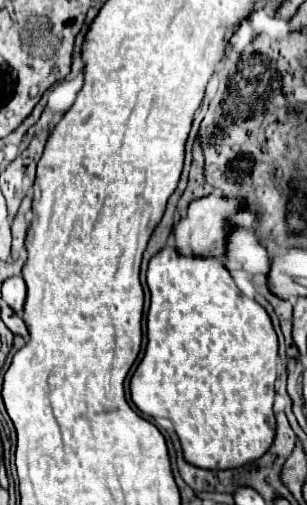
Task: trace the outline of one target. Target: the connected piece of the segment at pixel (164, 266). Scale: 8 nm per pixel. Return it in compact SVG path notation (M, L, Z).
M164 245L148 263L148 273L146 273L146 283L150 289L150 309L148 309L148 317L146 317L146 351L144 357L140 361L140 365L136 367L132 379L130 379L130 399L134 401L134 405L152 417L168 417L174 423L174 431L180 437L182 443L182 451L188 463L202 467L202 469L234 469L234 467L242 467L258 457L262 457L272 439L274 439L274 411L272 411L272 403L274 403L274 381L276 381L278 373L276 369L276 357L278 357L278 337L274 333L272 321L266 313L266 309L256 303L254 299L246 297L234 283L234 279L230 277L228 269L216 259L216 257L186 257L180 255L176 247L172 245Z

